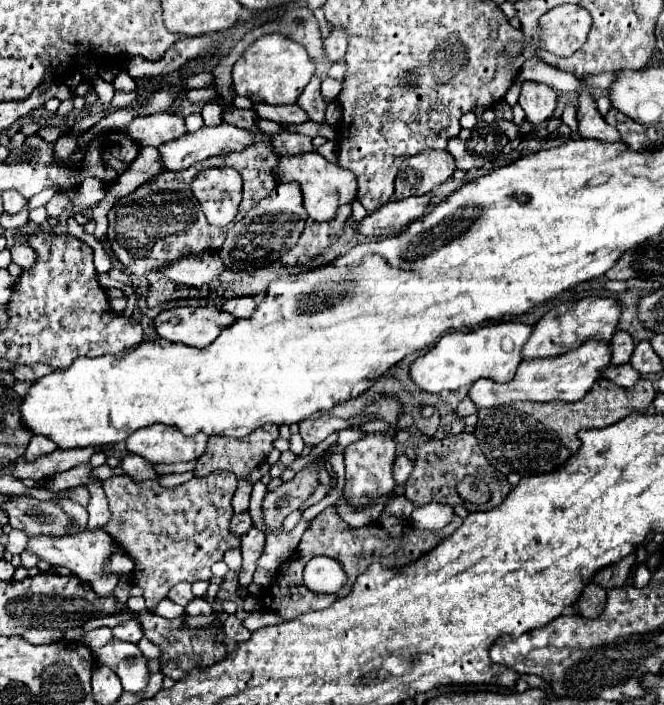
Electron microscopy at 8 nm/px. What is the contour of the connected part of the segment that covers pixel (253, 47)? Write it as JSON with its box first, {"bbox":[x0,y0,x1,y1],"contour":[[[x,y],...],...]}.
{"bbox":[232,34,314,104],"contour":[[[266,34],[252,42],[240,60],[234,64],[232,80],[238,96],[252,98],[254,102],[266,104],[296,104],[298,96],[306,88],[314,74],[314,64],[308,58],[304,46],[284,38],[280,34]]]}

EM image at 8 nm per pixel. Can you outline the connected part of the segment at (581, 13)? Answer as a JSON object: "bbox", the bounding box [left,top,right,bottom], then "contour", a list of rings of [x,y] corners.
{"bbox":[540,4,592,56],"contour":[[[562,4],[548,10],[540,18],[540,26],[544,48],[558,56],[570,56],[586,42],[592,16],[582,6]]]}

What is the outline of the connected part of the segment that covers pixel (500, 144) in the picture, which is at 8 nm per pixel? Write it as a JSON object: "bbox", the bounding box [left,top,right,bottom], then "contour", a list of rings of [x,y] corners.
{"bbox":[448,122,508,170],"contour":[[[478,122],[478,126],[470,130],[462,128],[456,138],[450,138],[448,152],[454,156],[458,170],[472,170],[498,158],[506,144],[508,138],[496,124]]]}

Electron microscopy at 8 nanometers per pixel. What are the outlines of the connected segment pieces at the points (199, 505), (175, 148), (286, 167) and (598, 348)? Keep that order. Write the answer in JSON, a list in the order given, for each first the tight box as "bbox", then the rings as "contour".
[{"bbox":[104,472,240,610],"contour":[[[212,472],[202,478],[192,478],[174,488],[164,488],[156,480],[132,482],[126,476],[112,476],[104,480],[104,490],[108,494],[110,520],[104,530],[112,536],[116,546],[134,560],[132,584],[140,586],[146,596],[146,608],[154,610],[156,604],[168,596],[168,590],[178,582],[210,580],[210,566],[222,560],[228,548],[240,548],[240,536],[230,532],[232,520],[232,494],[236,492],[236,476],[232,472]]]},{"bbox":[158,126,252,174],"contour":[[[214,126],[214,128],[200,128],[198,132],[192,132],[192,134],[184,134],[176,140],[170,140],[162,146],[158,146],[158,152],[160,152],[160,160],[162,160],[162,170],[158,174],[164,174],[164,172],[178,172],[178,170],[186,170],[188,166],[196,164],[196,162],[202,162],[210,156],[222,156],[222,154],[230,154],[230,152],[236,152],[236,150],[242,150],[246,148],[248,144],[252,142],[252,136],[250,134],[244,134],[244,130],[240,128],[234,128],[234,126]]]},{"bbox":[274,152,358,222],"contour":[[[316,152],[298,154],[298,156],[282,156],[274,174],[278,182],[292,182],[292,180],[300,182],[300,188],[304,194],[304,208],[308,210],[308,216],[316,222],[332,222],[340,206],[352,204],[358,198],[356,176],[350,170],[344,170],[338,164],[328,162],[324,156]]]},{"bbox":[468,342,610,408],"contour":[[[584,342],[584,346],[570,350],[566,354],[554,358],[540,358],[540,360],[524,360],[520,362],[514,378],[510,382],[496,382],[490,378],[480,378],[468,390],[468,398],[474,406],[480,408],[496,408],[514,400],[532,400],[532,402],[552,402],[552,400],[566,400],[576,402],[584,398],[584,394],[592,388],[600,370],[610,364],[608,342]]]}]

